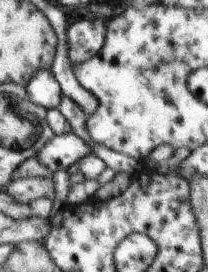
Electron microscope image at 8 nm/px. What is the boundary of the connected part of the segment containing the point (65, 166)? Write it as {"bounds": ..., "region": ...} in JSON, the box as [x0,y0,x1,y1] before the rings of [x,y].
{"bounds":[36,133,91,172],"region":[[[70,133],[55,135],[36,156],[50,172],[57,172],[57,170],[70,170],[91,152],[87,142]]]}

